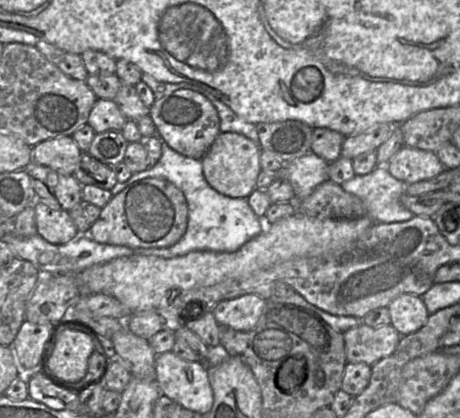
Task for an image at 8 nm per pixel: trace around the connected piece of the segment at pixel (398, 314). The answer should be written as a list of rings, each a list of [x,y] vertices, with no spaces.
[[[400,294],[388,306],[391,325],[401,336],[420,330],[428,321],[430,313],[422,296]]]

